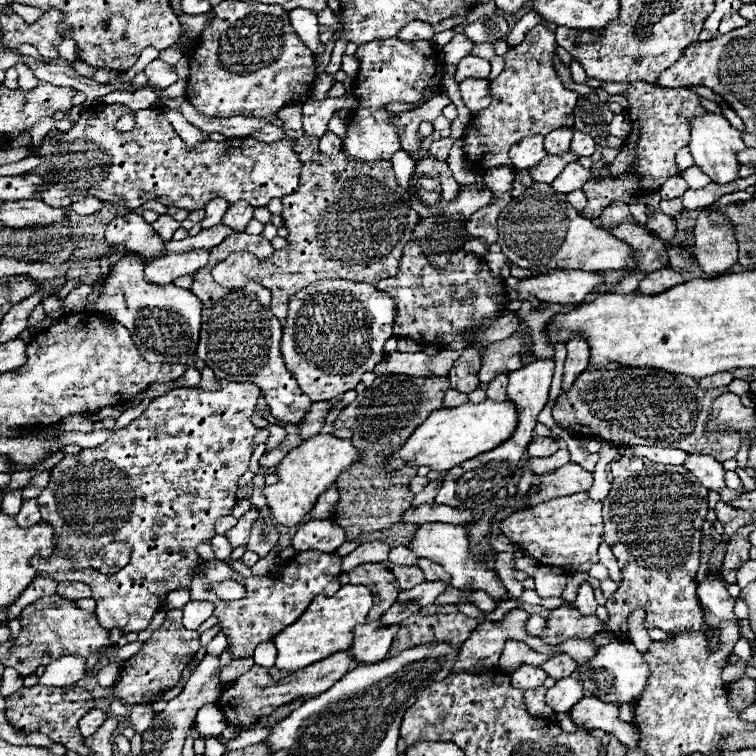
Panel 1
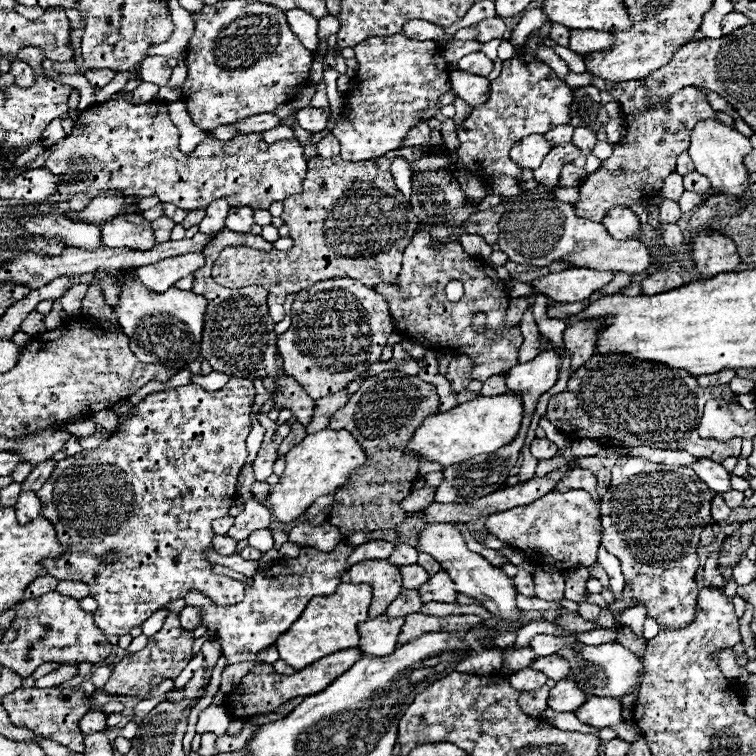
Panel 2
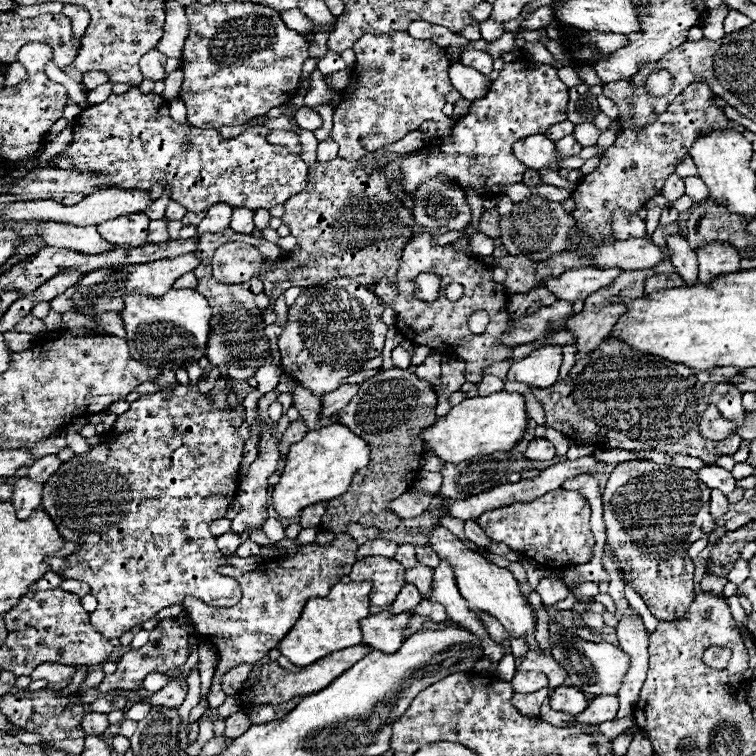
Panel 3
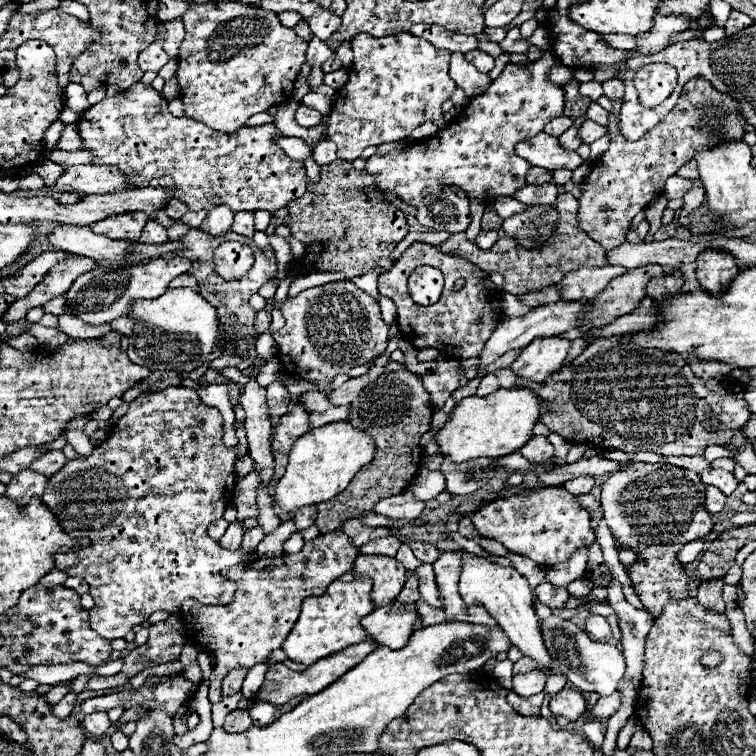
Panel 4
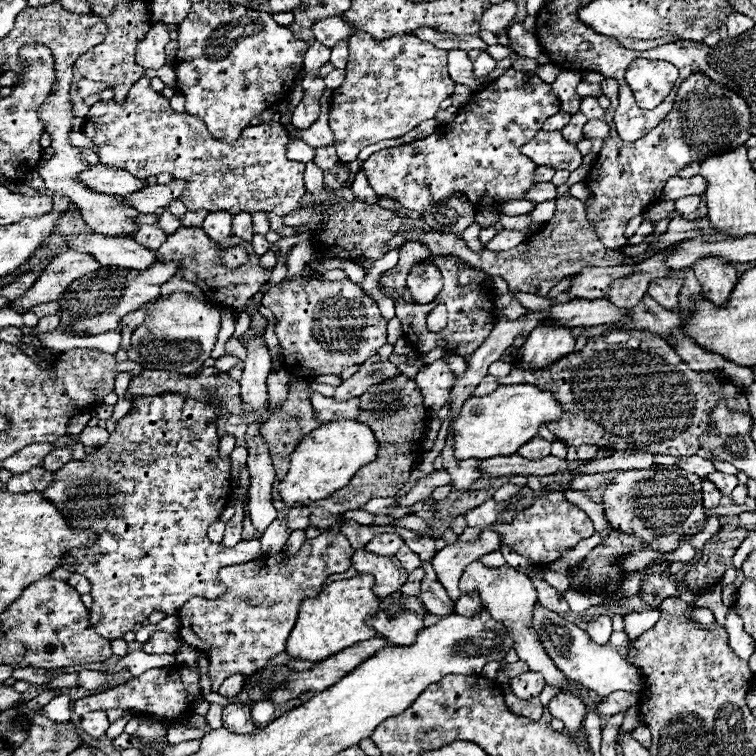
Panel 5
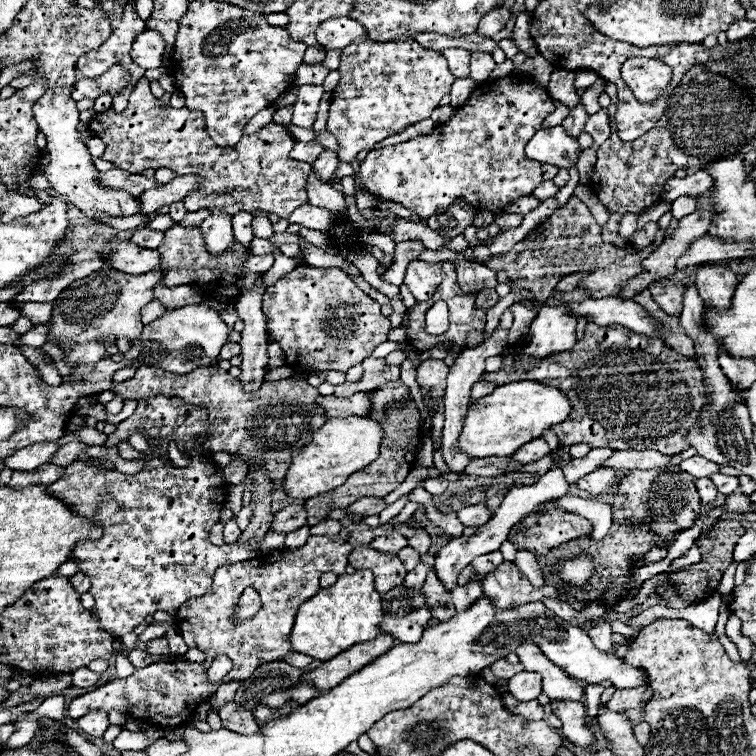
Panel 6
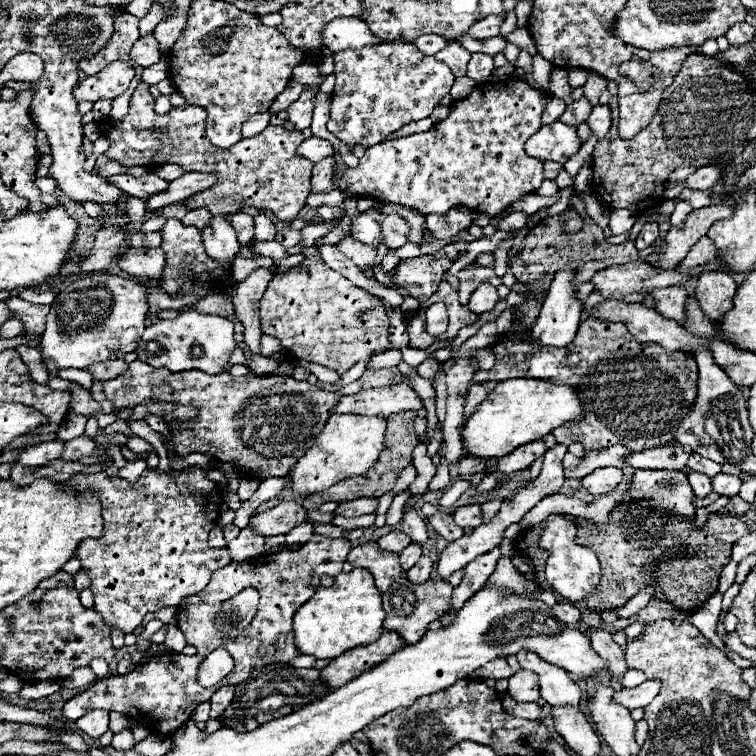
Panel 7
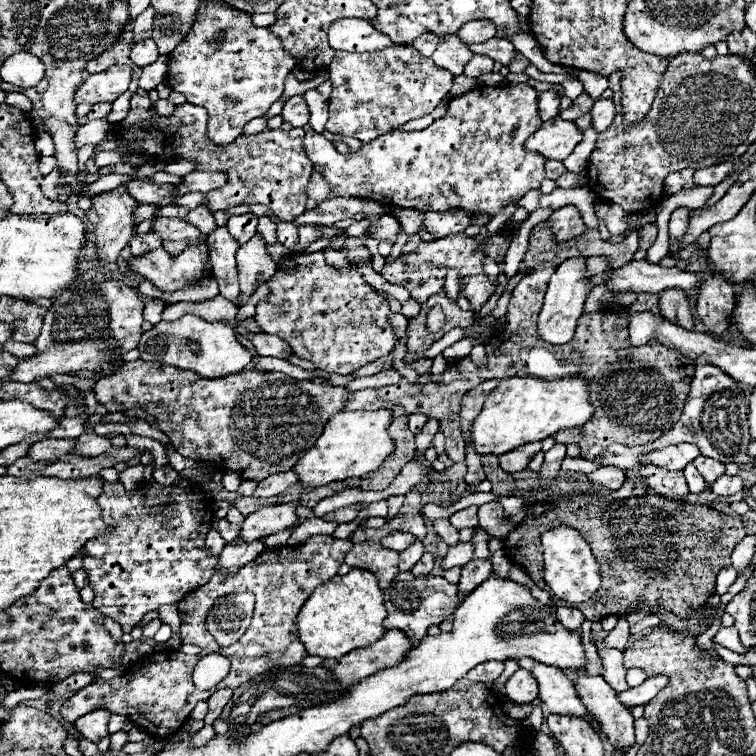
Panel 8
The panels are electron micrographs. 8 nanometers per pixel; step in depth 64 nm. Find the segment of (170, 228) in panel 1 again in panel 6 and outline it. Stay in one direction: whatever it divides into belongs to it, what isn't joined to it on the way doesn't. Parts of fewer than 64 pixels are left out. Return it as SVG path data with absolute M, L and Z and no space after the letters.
M138 228L132 236L132 242L136 242L142 248L150 248L150 250L156 250L162 244L162 240L164 240L164 232L150 230L150 228Z

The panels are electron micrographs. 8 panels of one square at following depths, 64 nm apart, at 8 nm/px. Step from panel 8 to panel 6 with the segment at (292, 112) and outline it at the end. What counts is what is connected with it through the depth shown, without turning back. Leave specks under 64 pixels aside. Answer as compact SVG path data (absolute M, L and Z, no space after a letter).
M302 84L298 88L298 100L294 104L294 114L292 114L292 124L300 128L312 128L316 114L318 114L318 104L324 94L322 84Z

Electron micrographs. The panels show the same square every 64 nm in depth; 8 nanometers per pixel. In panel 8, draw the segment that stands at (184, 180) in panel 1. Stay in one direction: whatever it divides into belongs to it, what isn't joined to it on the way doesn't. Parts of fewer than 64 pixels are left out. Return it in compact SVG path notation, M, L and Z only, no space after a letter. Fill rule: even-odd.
M138 88L130 100L130 114L120 124L116 124L118 130L120 126L124 130L120 140L128 144L128 150L116 150L120 156L138 154L150 160L192 158L196 162L196 170L216 170L228 174L224 186L204 196L204 206L208 206L210 212L228 210L240 204L264 204L270 206L270 210L284 222L292 222L296 216L304 214L304 204L308 200L306 186L314 168L302 148L302 140L306 136L304 130L292 128L290 132L284 132L280 128L266 128L264 132L252 136L242 134L228 146L216 146L210 142L210 138L206 138L208 116L202 106L182 104L170 116L150 114L150 108L152 100L148 98L148 92ZM142 122L150 122L150 126L142 128Z

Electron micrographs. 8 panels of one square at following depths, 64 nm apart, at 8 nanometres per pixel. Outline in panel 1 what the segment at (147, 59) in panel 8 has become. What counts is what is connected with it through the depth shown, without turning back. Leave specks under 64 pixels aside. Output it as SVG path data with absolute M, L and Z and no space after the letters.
M152 60L146 68L144 74L148 76L148 82L158 86L158 88L168 88L170 84L174 84L178 80L178 74L174 70L174 66L162 62L162 60Z

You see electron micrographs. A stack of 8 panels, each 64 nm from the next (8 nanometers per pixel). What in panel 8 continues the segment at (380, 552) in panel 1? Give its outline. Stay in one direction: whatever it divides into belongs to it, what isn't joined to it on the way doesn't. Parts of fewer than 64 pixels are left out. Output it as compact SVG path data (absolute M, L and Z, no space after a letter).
M396 532L396 534L388 534L386 538L382 538L380 544L382 544L384 548L388 548L388 550L402 552L402 550L406 550L414 540L416 540L416 538L412 538L412 534L400 534L400 532Z

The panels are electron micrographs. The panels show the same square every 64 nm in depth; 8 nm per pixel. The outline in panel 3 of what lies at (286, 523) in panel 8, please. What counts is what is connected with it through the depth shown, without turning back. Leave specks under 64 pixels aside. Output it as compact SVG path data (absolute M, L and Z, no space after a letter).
M318 502L318 504L312 504L312 506L304 508L300 512L300 524L302 524L302 528L316 528L316 526L320 526L320 520L324 516L326 506L328 506L328 502Z

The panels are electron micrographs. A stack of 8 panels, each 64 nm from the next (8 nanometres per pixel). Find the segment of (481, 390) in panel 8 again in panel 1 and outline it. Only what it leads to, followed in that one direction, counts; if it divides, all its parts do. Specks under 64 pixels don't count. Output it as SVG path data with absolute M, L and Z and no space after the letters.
M502 374L500 378L492 380L488 384L488 390L486 390L486 396L490 400L496 400L496 402L504 402L506 400L506 386L508 386L508 376Z

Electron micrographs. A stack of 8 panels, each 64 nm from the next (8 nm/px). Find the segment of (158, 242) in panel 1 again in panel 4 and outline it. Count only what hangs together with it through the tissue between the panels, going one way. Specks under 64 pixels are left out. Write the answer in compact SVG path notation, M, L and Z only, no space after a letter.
M128 212L120 216L110 216L106 220L94 222L92 230L96 234L104 234L110 240L130 240L138 242L140 234L148 222L148 214L144 212Z

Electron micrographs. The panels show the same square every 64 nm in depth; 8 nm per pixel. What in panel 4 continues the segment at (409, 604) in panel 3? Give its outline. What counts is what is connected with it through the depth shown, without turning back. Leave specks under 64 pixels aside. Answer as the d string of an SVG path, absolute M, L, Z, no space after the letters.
M410 576L406 580L400 596L396 598L396 602L400 602L400 604L414 604L414 602L418 602L418 598L420 598L420 594L418 594L418 578Z

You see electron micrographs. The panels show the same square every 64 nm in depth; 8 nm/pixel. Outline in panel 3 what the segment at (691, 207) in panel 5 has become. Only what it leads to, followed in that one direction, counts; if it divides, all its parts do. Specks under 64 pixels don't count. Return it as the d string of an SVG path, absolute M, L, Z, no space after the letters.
M688 176L684 178L684 184L686 184L686 194L694 198L694 202L702 202L708 198L708 188L700 176Z

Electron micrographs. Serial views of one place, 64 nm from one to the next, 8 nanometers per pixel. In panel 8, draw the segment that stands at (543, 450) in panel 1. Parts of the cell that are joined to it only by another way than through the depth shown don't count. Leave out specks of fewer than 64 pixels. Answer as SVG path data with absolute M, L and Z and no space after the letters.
M530 442L528 446L520 446L504 456L498 456L498 462L504 472L512 474L512 472L524 470L538 452L542 452L542 442Z

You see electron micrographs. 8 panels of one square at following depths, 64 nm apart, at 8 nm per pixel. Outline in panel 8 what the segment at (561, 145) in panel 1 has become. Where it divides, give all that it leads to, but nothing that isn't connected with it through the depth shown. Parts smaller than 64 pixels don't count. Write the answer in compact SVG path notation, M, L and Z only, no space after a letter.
M554 90L540 92L540 102L538 102L538 112L542 122L548 122L560 114L560 96Z

